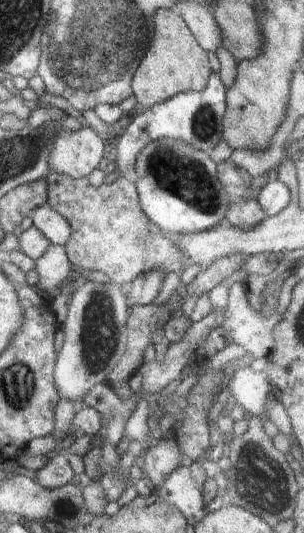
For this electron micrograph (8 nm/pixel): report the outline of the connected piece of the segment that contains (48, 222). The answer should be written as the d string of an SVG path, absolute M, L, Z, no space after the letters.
M41 204L35 208L28 223L43 232L52 244L63 247L71 238L69 223L49 205Z

